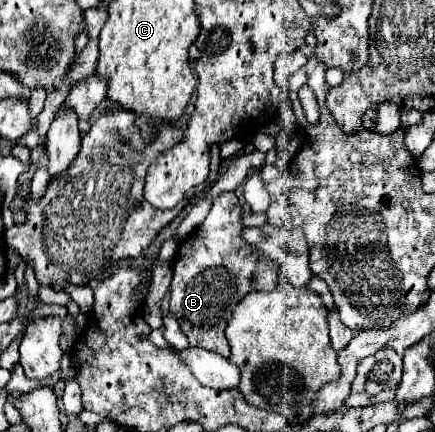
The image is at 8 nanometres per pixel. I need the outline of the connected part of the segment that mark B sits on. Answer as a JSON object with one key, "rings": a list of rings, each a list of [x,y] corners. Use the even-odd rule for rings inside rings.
{"rings":[[[232,191],[214,199],[206,221],[180,241],[172,259],[172,283],[168,313],[174,315],[192,347],[202,347],[230,357],[224,329],[238,301],[250,291],[270,291],[278,285],[278,265],[260,259],[242,239],[240,201]]]}

